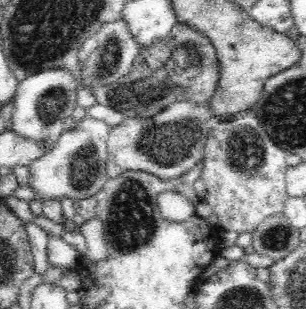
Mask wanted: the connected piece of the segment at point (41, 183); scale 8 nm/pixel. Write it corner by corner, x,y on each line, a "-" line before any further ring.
87,115
77,121
74,128
66,130
54,149
42,154
30,166
30,176
26,186
32,187
36,192
36,199
48,201
58,199
62,201
67,197
76,199
88,199
96,195
102,185
109,180
106,163
110,159
107,153
107,142
113,127
104,121
93,119

